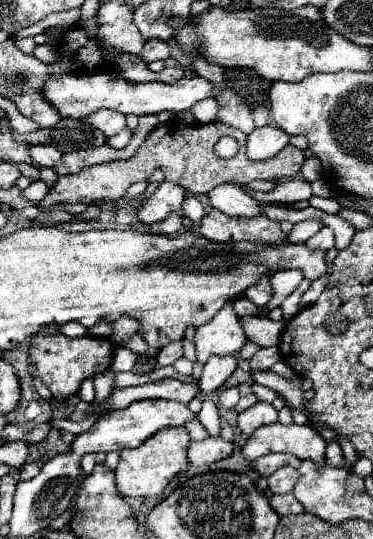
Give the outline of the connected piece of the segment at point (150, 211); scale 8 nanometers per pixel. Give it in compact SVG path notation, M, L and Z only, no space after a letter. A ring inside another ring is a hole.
M162 182L148 200L134 204L134 214L144 224L162 222L170 214L176 214L182 218L184 226L190 226L192 220L182 210L184 198L186 198L186 190L182 186L172 184L172 182Z

